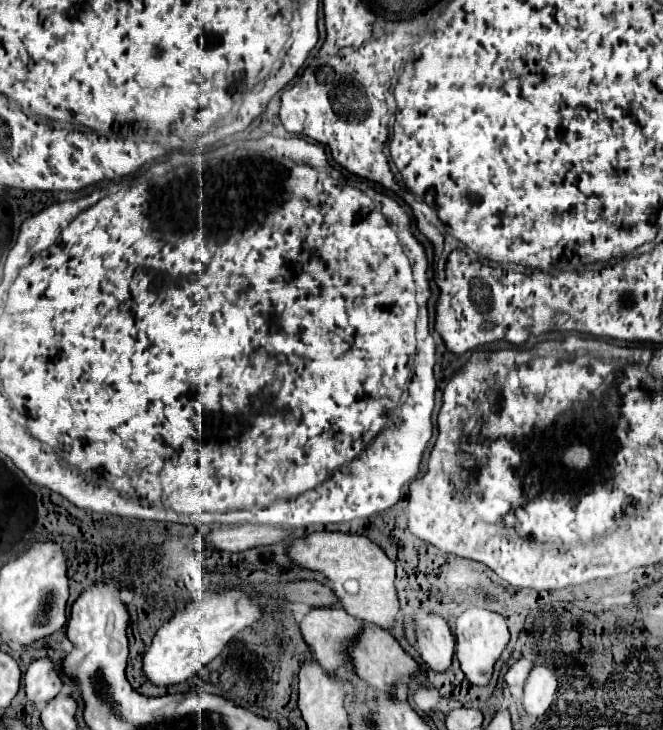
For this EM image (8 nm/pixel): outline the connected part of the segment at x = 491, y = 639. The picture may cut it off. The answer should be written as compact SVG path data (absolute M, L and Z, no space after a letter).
M478 607L460 613L460 617L456 619L456 657L460 661L460 669L464 671L466 679L472 685L486 685L490 681L494 665L500 653L504 651L508 639L510 639L508 625L500 613Z

